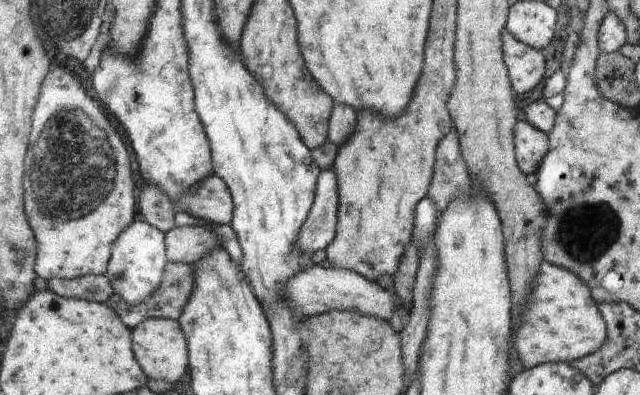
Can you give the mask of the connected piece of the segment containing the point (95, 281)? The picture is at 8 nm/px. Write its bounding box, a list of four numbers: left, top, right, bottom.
[48,275,116,303]

